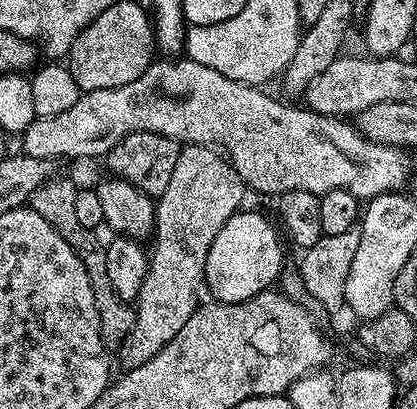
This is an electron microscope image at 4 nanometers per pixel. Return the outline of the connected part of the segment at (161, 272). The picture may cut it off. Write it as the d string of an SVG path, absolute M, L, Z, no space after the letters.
M186 144L179 149L176 168L172 168L172 180L168 180L168 188L164 188L164 192L156 198L152 235L154 250L152 246L148 254L150 267L144 276L144 288L140 288L140 296L136 299L134 328L117 347L118 358L126 370L152 360L152 356L156 356L156 352L160 352L160 348L164 348L168 340L172 340L172 336L176 336L176 332L180 332L180 328L188 324L188 316L198 310L206 290L208 248L212 248L216 232L220 232L220 228L228 224L231 216L238 213L245 194L248 194L247 187L240 180L236 168L232 168L215 147Z

